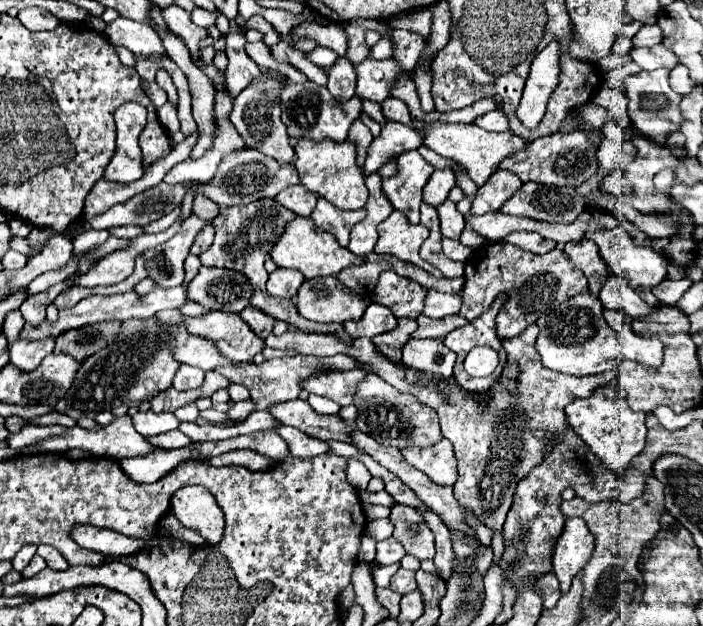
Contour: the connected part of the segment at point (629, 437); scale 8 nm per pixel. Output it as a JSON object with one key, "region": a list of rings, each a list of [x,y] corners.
{"region":[[[617,386],[597,388],[589,398],[571,402],[565,408],[565,414],[569,426],[577,430],[577,436],[581,436],[581,440],[589,446],[589,450],[601,460],[601,466],[611,470],[617,478],[625,476],[629,462],[645,448],[645,438],[647,438],[645,414],[631,412],[625,402],[625,394],[617,390]]]}

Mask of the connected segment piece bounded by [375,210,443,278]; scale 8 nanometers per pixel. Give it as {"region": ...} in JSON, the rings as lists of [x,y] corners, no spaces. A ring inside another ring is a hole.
{"region":[[[393,210],[391,216],[377,226],[377,232],[379,232],[379,240],[377,240],[375,252],[393,254],[405,262],[411,262],[411,264],[427,270],[429,274],[433,274],[437,278],[443,278],[443,274],[435,266],[429,266],[429,262],[425,262],[419,256],[419,248],[421,248],[423,240],[427,238],[425,226],[421,226],[421,224],[413,226],[405,218],[405,214]]]}

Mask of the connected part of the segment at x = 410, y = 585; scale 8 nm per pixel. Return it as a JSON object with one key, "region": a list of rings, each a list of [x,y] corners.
{"region":[[[399,568],[397,574],[393,574],[393,578],[391,578],[391,588],[393,588],[395,592],[399,592],[401,596],[413,592],[415,586],[417,586],[417,584],[415,584],[415,572],[411,572],[411,570]]]}

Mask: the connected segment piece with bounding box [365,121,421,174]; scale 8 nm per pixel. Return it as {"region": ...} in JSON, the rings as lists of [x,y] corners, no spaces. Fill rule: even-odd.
{"region":[[[389,121],[382,127],[381,134],[369,146],[365,170],[369,170],[369,174],[375,174],[391,158],[399,156],[401,152],[415,150],[419,146],[421,146],[421,134],[417,134],[409,126]]]}

